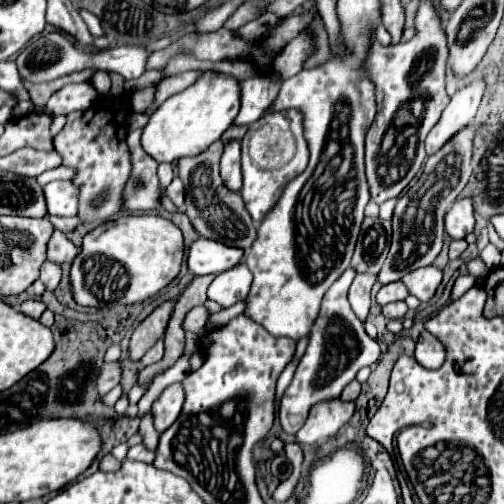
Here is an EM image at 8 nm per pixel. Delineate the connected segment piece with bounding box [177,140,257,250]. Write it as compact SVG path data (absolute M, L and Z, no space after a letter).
M213 142L205 152L189 158L181 158L177 162L177 174L185 184L185 214L189 216L195 232L203 238L221 242L225 246L235 246L247 250L255 238L255 222L249 216L245 202L239 192L227 190L219 176L219 158L221 158L223 142Z

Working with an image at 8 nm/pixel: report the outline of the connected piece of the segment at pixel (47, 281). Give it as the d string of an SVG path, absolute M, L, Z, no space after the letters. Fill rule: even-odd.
M47 260L45 266L41 268L41 282L45 284L47 290L53 292L59 286L59 282L61 282L61 266L57 266L57 264Z

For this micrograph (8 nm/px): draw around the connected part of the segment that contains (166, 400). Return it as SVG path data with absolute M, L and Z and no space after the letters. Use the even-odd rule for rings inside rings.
M171 384L163 390L163 394L153 404L153 426L161 434L165 432L179 416L183 406L183 390L181 384Z

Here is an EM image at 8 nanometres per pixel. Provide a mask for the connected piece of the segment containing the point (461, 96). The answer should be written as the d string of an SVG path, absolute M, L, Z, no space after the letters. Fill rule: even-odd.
M479 80L469 86L463 86L451 98L451 102L443 110L437 126L429 132L429 136L425 140L425 148L427 148L429 156L433 156L437 150L441 150L441 146L445 146L455 134L459 134L475 118L477 106L483 96L483 88L485 88L485 84L483 84L483 80Z

